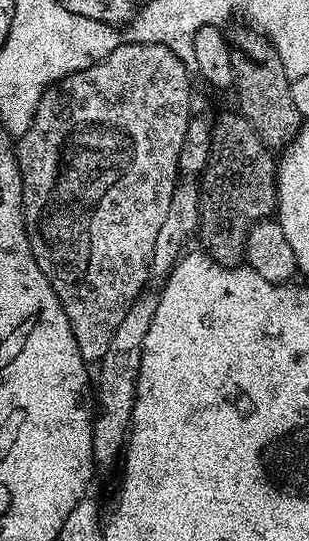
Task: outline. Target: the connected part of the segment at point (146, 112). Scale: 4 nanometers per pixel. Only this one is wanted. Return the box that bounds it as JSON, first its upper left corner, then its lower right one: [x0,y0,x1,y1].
[17,41,192,360]

